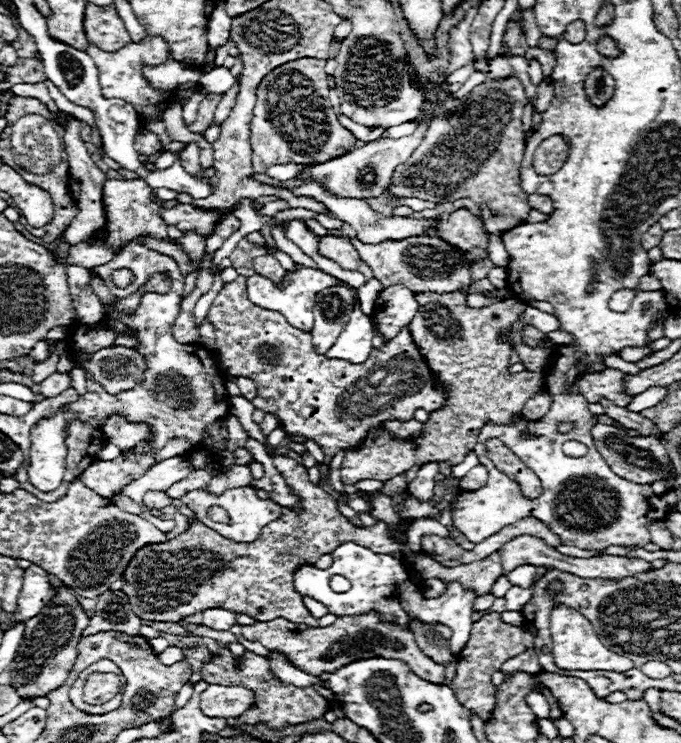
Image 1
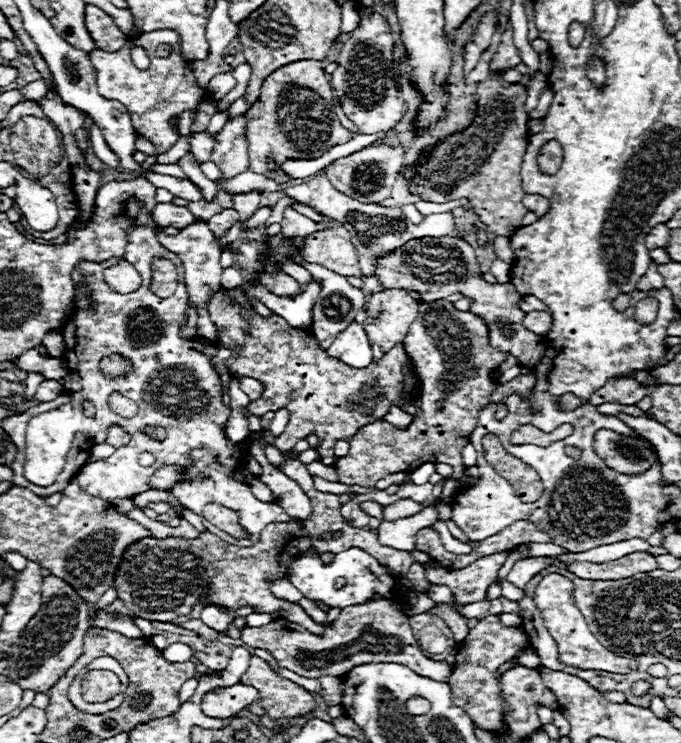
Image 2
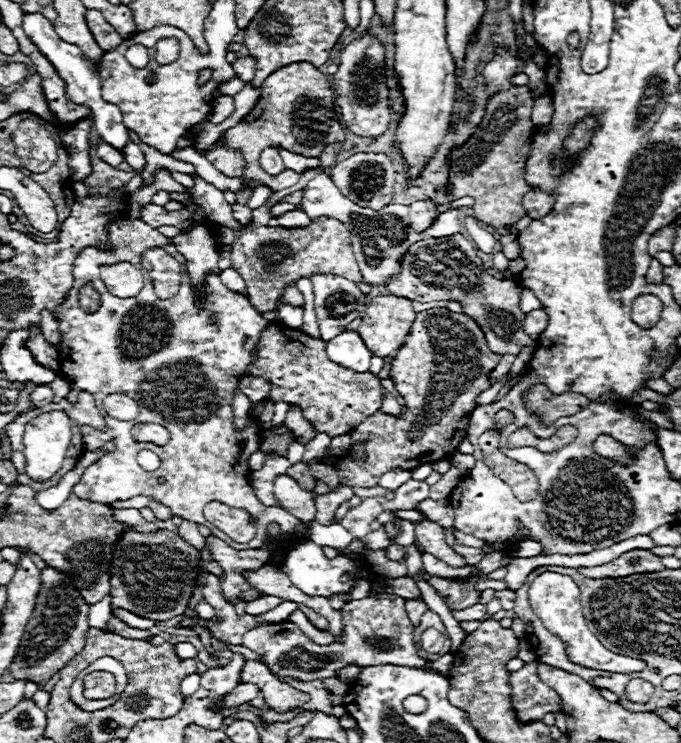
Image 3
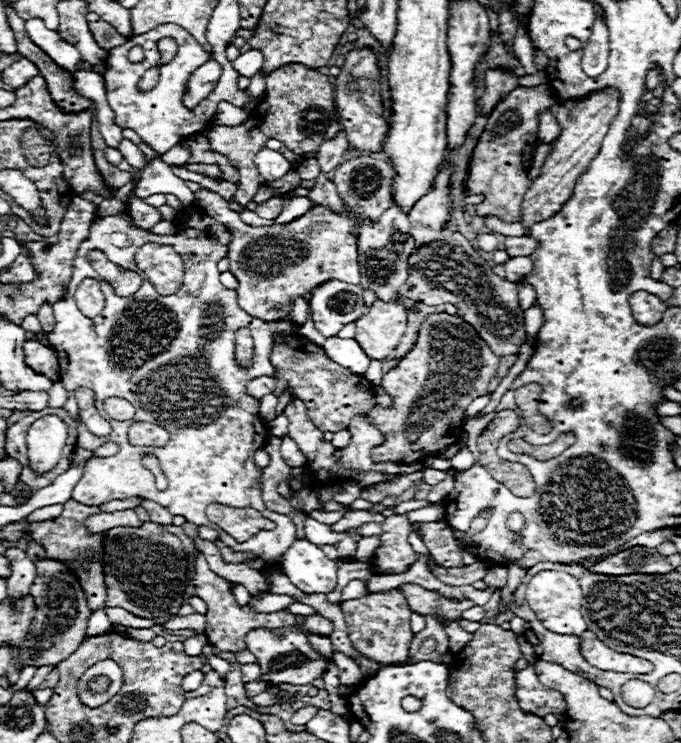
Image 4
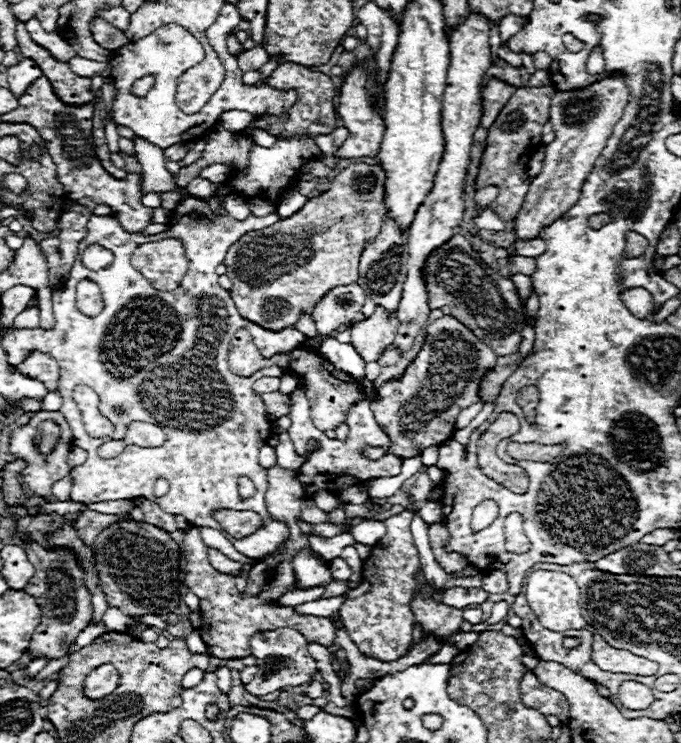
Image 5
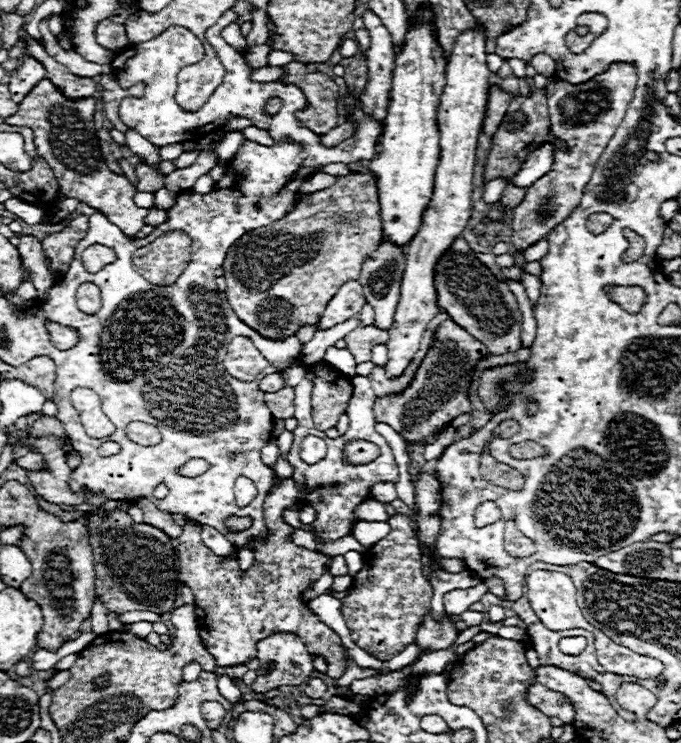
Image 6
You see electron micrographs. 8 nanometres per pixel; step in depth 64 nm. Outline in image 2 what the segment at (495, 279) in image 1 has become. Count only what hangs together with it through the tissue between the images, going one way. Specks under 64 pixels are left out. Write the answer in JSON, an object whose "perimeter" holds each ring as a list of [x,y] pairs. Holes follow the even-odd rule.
{"perimeter":[[[494,260],[492,268],[490,268],[490,274],[496,278],[496,284],[504,284],[504,282],[510,282],[510,264],[502,262],[502,260]]]}

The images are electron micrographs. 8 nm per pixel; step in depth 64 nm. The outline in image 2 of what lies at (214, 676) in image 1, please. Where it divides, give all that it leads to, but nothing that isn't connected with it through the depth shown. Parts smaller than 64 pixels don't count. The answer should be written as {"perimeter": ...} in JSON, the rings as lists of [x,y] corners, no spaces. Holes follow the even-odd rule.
{"perimeter":[[[258,656],[250,658],[250,666],[240,678],[240,684],[248,684],[258,690],[266,716],[274,720],[306,716],[316,708],[316,700],[306,688],[278,676]]]}

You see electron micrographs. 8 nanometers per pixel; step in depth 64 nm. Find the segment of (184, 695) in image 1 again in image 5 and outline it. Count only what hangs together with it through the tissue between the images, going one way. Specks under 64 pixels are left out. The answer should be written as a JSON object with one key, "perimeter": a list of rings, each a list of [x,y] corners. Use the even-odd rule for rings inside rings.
{"perimeter":[[[193,668],[183,676],[182,686],[185,688],[194,687],[203,679],[203,676],[204,671],[198,668]]]}

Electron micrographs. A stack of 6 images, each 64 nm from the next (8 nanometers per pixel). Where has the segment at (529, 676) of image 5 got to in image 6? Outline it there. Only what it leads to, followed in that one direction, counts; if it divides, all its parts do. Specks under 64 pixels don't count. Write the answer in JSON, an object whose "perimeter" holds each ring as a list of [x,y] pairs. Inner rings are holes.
{"perimeter":[[[534,682],[528,688],[530,692],[526,694],[526,700],[538,708],[540,712],[544,712],[546,716],[556,716],[560,718],[564,724],[572,724],[574,722],[574,708],[570,704],[570,700],[554,690],[548,690],[546,686]]]}

